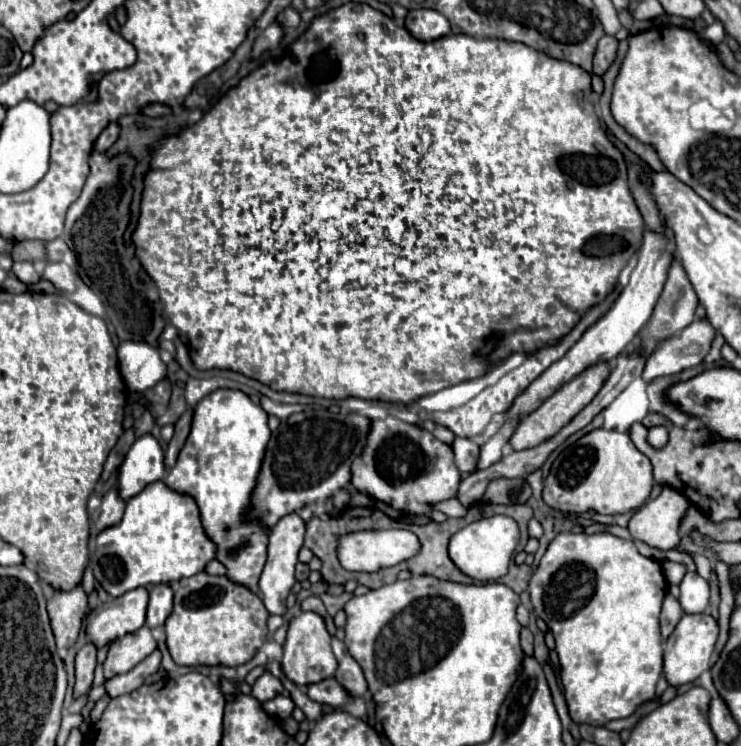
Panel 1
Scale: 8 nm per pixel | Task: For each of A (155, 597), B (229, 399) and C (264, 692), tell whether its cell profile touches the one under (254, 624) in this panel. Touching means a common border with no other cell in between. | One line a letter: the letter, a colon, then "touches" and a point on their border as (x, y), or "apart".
A: touches (172, 607)
B: touches (241, 585)
C: apart

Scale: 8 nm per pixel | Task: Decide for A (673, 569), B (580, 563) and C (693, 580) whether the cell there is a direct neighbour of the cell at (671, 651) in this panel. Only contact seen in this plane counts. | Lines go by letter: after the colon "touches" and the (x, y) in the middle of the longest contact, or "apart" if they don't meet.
A: apart
B: touches (662, 657)
C: touches (696, 613)

